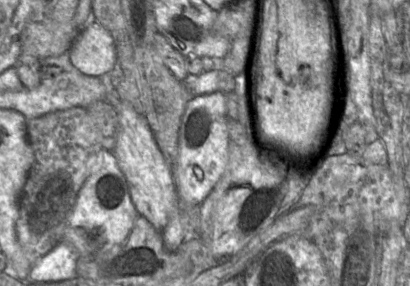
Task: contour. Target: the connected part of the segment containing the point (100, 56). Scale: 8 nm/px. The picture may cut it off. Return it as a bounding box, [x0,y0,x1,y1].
[69,20,116,77]

